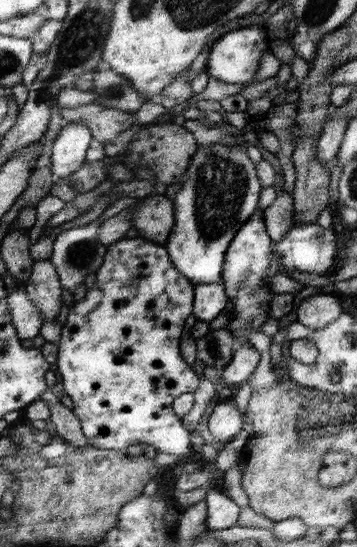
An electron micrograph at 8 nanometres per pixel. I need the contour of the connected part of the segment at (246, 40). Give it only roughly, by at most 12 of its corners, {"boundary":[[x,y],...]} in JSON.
{"boundary":[[265,28],[230,30],[212,46],[207,75],[249,85],[271,45]]}

